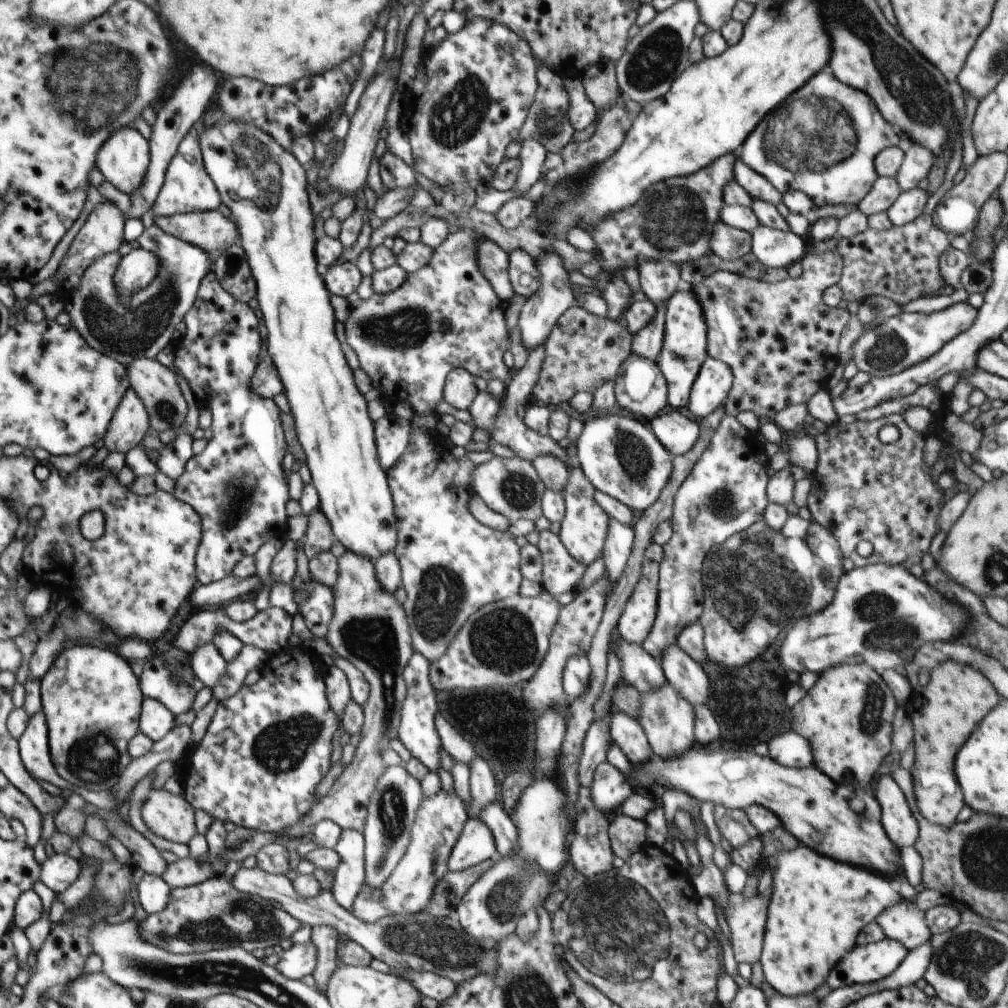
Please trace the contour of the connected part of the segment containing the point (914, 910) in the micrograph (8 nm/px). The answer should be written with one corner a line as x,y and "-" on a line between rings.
902,899
900,903
885,908
875,921
889,939
899,940
909,951
930,941
933,936
925,921
925,911
919,909
912,900

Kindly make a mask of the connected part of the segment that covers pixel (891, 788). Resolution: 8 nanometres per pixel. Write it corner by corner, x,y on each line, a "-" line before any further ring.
890,775
879,778
876,800
881,806
881,823
898,849
914,846
919,837
919,824
914,818
904,792

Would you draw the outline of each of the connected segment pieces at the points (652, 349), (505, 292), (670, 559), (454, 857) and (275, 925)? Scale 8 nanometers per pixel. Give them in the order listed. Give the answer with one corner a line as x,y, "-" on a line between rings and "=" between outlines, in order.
666,303
657,306
655,317
631,340
631,352
657,362
664,342
=
482,238
477,259
479,271
488,279
498,298
509,301
515,295
509,277
509,254
494,241
=
724,415
710,444
680,485
674,499
673,535
663,546
664,558
659,566
657,615
649,635
641,644
650,656
660,661
664,651
677,644
678,635
701,617
705,599
702,569
709,550
763,520
769,503
768,467
769,458
758,444
756,434
742,426
735,416
=
470,817
449,856
449,870
466,870
496,854
496,841
490,828
482,819
=
230,861
227,869
220,875
214,875
197,885
189,887
178,887
172,890
169,903
165,909
158,914
148,915
147,918
139,922
142,936
152,944
165,948
171,953
205,953
214,949
242,947
248,952
256,948
268,948
280,944
283,938
290,938
301,922
290,916
282,908
272,906
272,901
258,895
241,893
233,885
233,876
240,868
236,861

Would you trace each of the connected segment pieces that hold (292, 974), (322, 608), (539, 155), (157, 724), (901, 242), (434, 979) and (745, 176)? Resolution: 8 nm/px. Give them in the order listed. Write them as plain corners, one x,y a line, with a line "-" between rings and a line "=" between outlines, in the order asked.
309,941
308,943
294,943
284,951
275,967
280,974
294,980
312,975
316,965
317,948
312,941
=
313,583
309,589
308,597
300,604
300,612
304,617
306,626
316,637
325,638
329,631
329,624
333,617
333,592
327,589
318,589
=
527,138
521,141
520,148
519,159
521,167
517,183
512,189
518,189
526,194
543,174
542,166
544,166
547,150
535,138
=
146,697
141,712
141,732
150,740
159,741
175,726
174,717
162,701
=
922,213
901,227
892,227
882,232
868,228
849,239
834,236
830,240
817,242
815,252
835,251
843,258
841,279
837,284
844,300
849,303
860,303
865,298
876,295
886,297
901,307
918,297
940,294
939,290
946,284
939,273
939,258
950,246
949,234
934,224
932,216
=
394,970
394,974
410,979
424,997
434,998
440,1003
457,991
457,983
436,973
=
737,156
737,161
734,163
735,181
748,192
748,194
758,201
778,206
783,202
782,193
770,184
764,176
754,172
747,164
744,164

